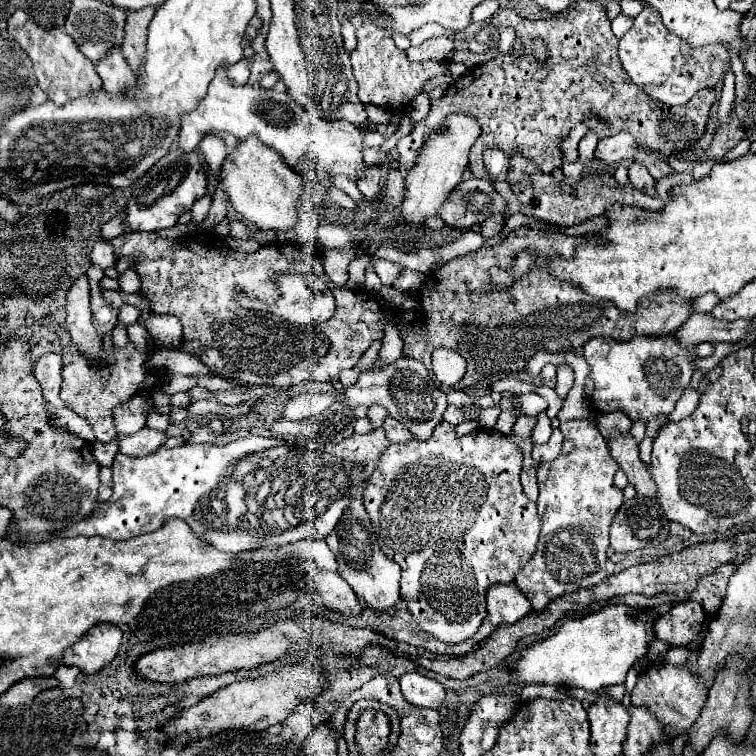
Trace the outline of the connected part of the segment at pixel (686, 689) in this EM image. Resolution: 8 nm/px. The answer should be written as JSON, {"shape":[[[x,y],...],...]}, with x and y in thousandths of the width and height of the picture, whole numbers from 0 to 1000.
{"shape":[[[862,880],[852,890],[847,890],[841,909],[836,911],[836,933],[852,935],[868,946],[868,951],[876,956],[881,970],[892,967],[894,972],[905,970],[918,959],[918,954],[926,948],[926,940],[934,930],[937,911],[931,911],[913,885],[897,880]]]}

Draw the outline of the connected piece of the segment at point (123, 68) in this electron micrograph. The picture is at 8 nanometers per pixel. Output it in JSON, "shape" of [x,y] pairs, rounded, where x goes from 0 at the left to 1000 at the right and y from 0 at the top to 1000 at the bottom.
{"shape":[[[148,65],[146,70],[140,70],[127,94],[138,107],[135,115],[140,123],[169,123],[169,118],[180,112],[180,99],[164,81],[159,65]]]}

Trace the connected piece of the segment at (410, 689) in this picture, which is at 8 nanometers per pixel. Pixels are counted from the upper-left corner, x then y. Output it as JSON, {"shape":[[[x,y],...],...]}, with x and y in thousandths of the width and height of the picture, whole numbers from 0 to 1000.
{"shape":[[[537,890],[529,896],[529,909],[534,917],[534,925],[553,935],[569,935],[582,938],[587,930],[587,906],[579,901],[561,896],[556,890]]]}

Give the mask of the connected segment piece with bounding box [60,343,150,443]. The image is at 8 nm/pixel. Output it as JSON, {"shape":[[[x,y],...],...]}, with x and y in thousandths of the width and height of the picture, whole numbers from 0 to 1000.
{"shape":[[[169,454],[167,462],[148,462],[151,483],[143,491],[143,504],[135,501],[132,488],[124,488],[116,475],[106,472],[106,467],[95,467],[85,472],[85,488],[82,488],[82,515],[79,528],[87,533],[90,541],[95,541],[101,549],[111,552],[116,562],[124,567],[124,575],[135,586],[146,586],[153,578],[153,567],[148,560],[148,541],[159,533],[169,530],[183,515],[185,507],[193,499],[190,478],[198,472],[198,467],[183,467],[175,454]]]}

